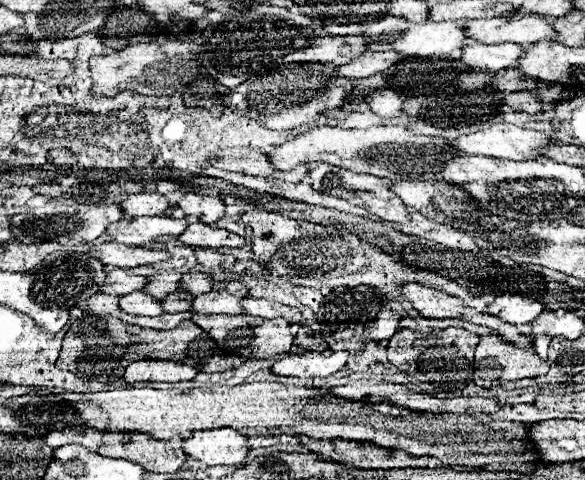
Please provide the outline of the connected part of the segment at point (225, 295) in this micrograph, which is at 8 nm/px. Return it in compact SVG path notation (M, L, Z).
M222 281L214 283L212 291L194 297L194 311L198 313L244 313L242 299L248 297L248 287L242 281Z

